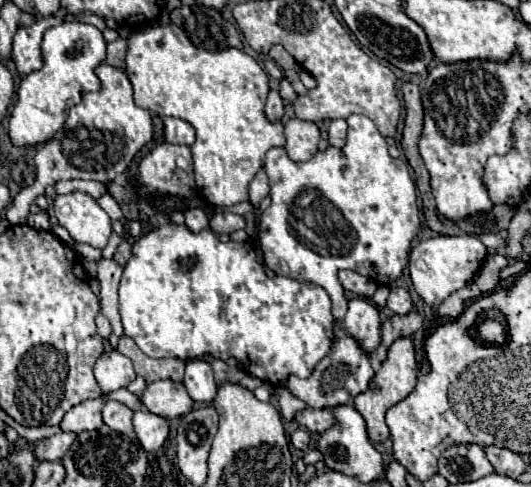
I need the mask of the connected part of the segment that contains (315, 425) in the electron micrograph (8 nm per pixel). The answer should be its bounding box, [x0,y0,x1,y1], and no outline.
[295,408,333,432]

